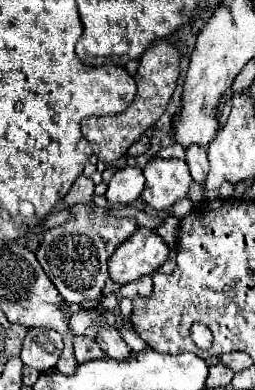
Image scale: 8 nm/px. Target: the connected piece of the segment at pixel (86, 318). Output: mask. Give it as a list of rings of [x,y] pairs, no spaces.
[[[81,311],[73,313],[69,320],[69,327],[75,336],[82,336],[88,327],[97,319],[97,312]]]

